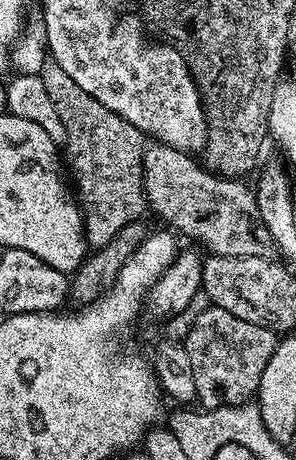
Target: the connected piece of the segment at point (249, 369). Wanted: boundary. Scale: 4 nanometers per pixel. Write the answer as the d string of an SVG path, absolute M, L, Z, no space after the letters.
M206 306L198 316L194 316L193 323L188 325L186 332L189 333L183 338L183 345L191 362L197 400L202 409L219 408L224 403L243 404L256 397L259 380L279 339L274 329L255 326L255 322L243 322L243 318L235 318L235 314L227 314L227 310Z

